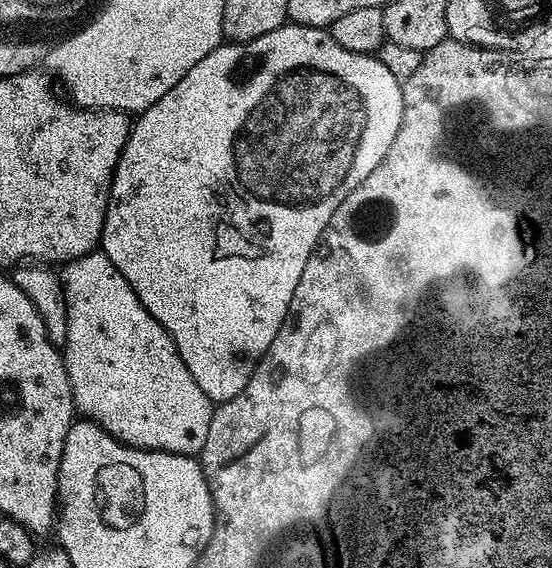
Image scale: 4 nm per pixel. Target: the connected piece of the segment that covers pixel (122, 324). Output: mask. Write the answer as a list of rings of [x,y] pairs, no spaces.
[[[100,249],[86,253],[77,259],[71,259],[69,263],[63,264],[60,283],[64,287],[64,304],[66,305],[66,341],[62,345],[62,354],[72,390],[73,408],[83,418],[91,419],[93,423],[106,429],[106,433],[113,435],[125,447],[141,447],[147,451],[199,456],[201,449],[206,445],[206,433],[210,433],[214,400],[206,393],[202,393],[198,381],[194,381],[190,369],[186,369],[186,361],[182,361],[170,333],[166,329],[162,329],[162,325],[158,325],[158,321],[154,321],[154,317],[150,317],[150,313],[142,305],[142,301],[138,301],[134,289],[130,289],[130,281],[126,281],[126,277],[122,277],[122,273],[118,273],[118,269],[114,269],[114,261],[110,261],[110,257],[106,257],[103,250]]]

